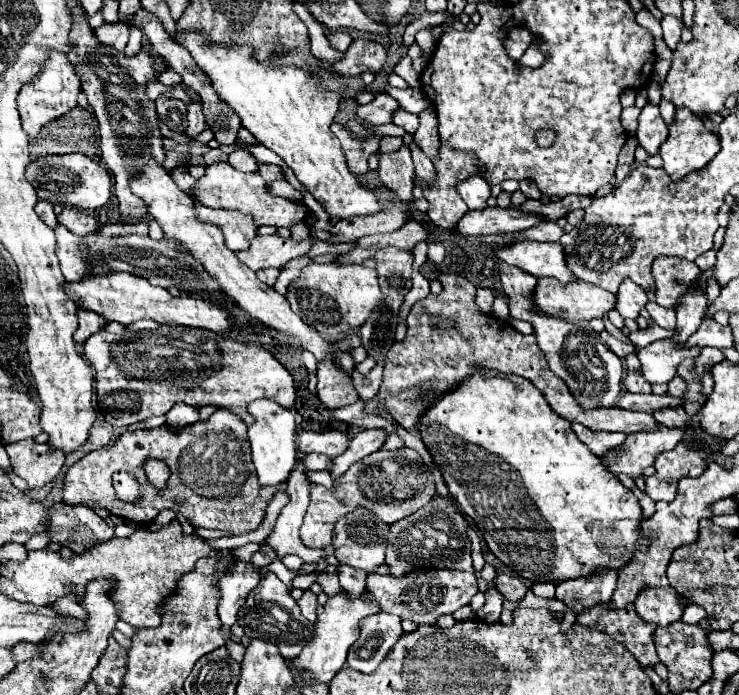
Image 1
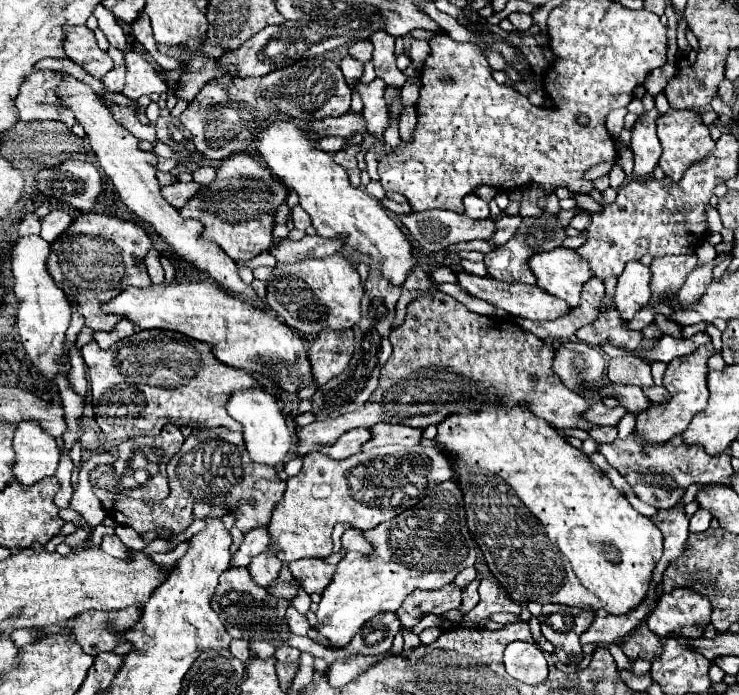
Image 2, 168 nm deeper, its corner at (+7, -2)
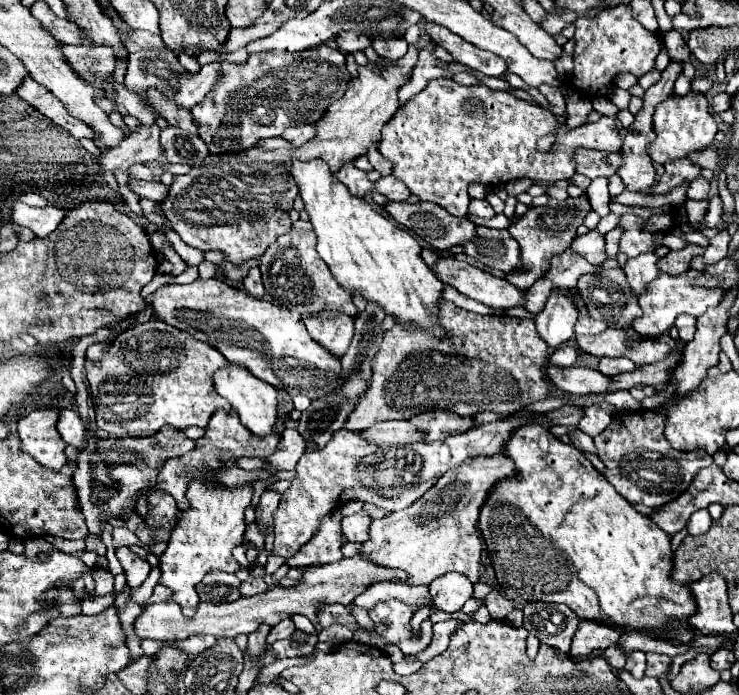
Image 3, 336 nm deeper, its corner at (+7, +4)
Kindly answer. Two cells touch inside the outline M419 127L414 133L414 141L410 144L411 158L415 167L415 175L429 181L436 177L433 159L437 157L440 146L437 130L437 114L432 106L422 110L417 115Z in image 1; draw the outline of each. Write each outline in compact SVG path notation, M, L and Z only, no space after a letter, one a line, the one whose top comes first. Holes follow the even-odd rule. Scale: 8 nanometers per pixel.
M432 106L422 110L417 115L419 118L419 127L417 132L414 133L414 141L419 143L420 148L430 160L437 157L438 147L440 146L439 133L437 130L437 114L435 114Z
M413 141L410 144L411 158L415 167L415 175L429 181L436 177L433 160L430 160L420 148L419 143Z

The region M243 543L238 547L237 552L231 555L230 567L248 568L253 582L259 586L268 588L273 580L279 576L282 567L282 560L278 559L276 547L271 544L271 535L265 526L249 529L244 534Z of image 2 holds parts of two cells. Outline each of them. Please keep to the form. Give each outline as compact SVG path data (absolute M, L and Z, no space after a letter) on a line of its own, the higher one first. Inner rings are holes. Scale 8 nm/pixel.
M265 526L249 529L244 537L237 552L231 555L230 567L248 568L253 557L263 553L271 545L271 535Z
M271 544L263 553L253 557L248 570L255 584L268 588L271 582L278 578L281 567L282 560L278 559L276 547Z

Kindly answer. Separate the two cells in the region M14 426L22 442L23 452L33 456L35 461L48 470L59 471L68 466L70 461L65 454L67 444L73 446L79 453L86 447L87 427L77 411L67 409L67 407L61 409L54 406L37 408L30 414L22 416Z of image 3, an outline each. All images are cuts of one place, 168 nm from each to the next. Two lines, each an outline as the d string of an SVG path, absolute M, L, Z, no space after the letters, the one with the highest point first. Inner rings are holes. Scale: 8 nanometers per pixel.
M42 407L14 424L23 452L33 456L45 469L55 471L70 463L65 454L67 444L57 429L58 418L60 413L56 407Z
M67 407L59 408L60 418L58 418L57 429L66 444L73 446L80 453L85 449L85 441L87 440L87 427L83 423L82 418L75 410L67 409Z

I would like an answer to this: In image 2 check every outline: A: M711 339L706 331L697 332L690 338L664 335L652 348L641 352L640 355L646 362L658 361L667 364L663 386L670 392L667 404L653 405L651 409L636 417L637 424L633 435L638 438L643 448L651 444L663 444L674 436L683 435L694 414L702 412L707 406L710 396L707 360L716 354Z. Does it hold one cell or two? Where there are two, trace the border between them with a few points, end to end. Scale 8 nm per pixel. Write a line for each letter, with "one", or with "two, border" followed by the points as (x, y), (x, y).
A: two, border (710, 343), (705, 342), (701, 344), (687, 355), (680, 355), (674, 358), (667, 365)

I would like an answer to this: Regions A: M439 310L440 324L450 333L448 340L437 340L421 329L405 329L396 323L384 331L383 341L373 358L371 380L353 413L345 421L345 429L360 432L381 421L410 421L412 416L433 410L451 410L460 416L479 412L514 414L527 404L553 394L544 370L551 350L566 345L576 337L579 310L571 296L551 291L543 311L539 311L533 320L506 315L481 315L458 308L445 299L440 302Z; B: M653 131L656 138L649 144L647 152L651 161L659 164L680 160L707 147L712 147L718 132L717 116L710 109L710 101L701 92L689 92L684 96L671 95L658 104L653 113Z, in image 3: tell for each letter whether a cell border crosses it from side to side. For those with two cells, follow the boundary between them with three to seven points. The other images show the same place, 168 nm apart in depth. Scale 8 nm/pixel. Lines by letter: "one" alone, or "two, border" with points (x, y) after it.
A: two, border (534, 319), (536, 333), (551, 349)
B: one

